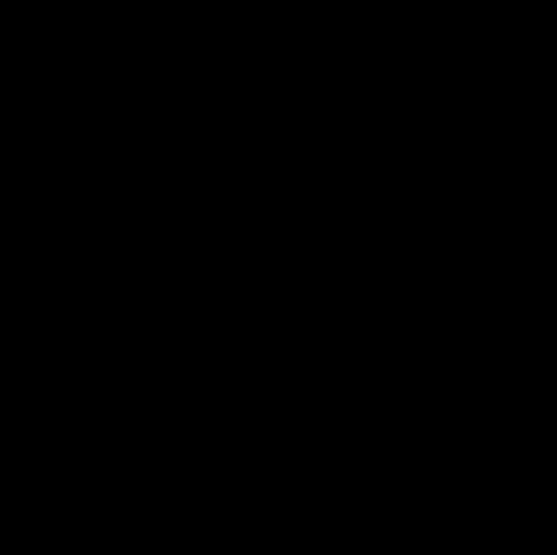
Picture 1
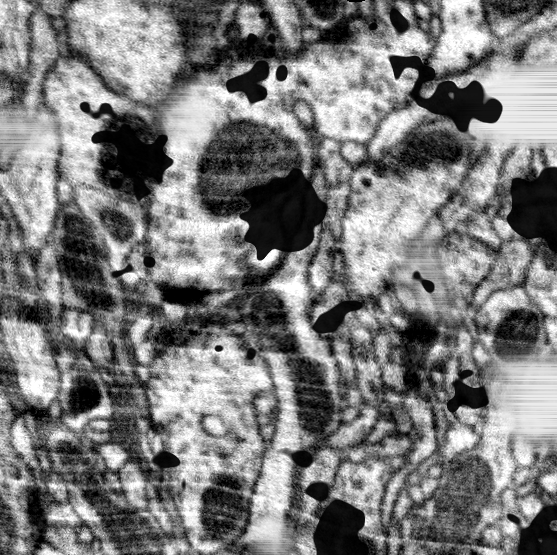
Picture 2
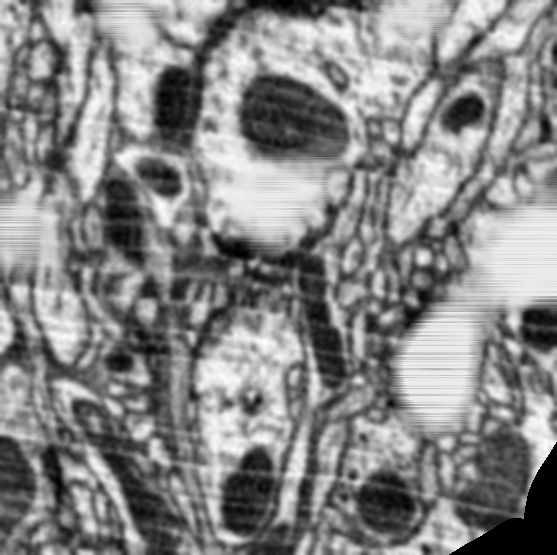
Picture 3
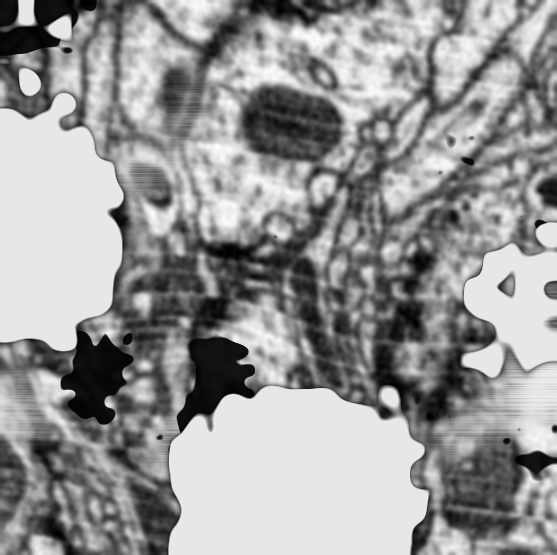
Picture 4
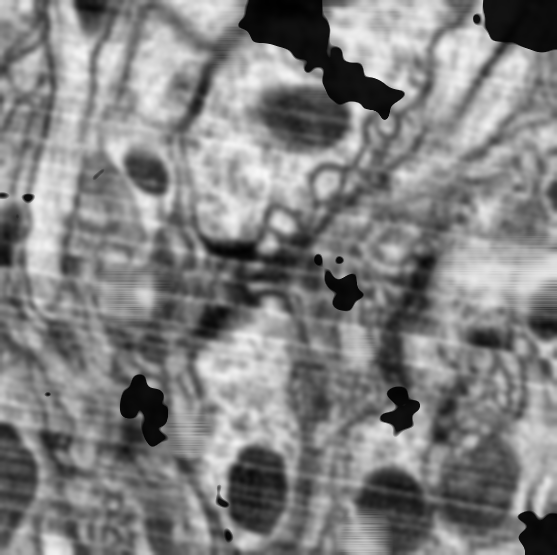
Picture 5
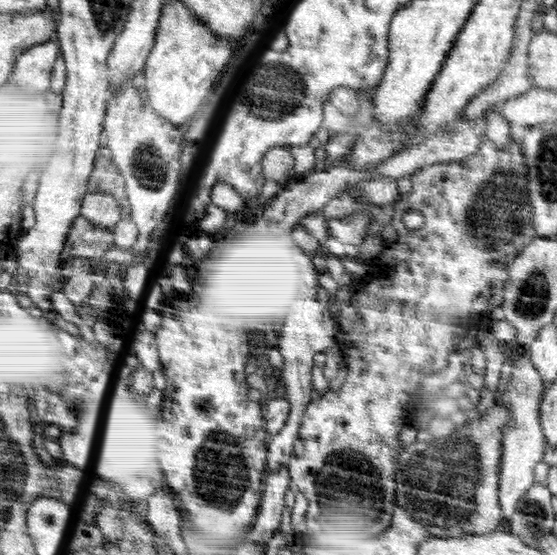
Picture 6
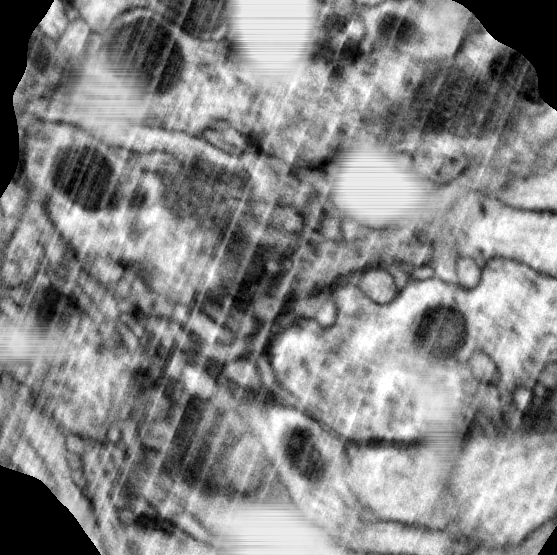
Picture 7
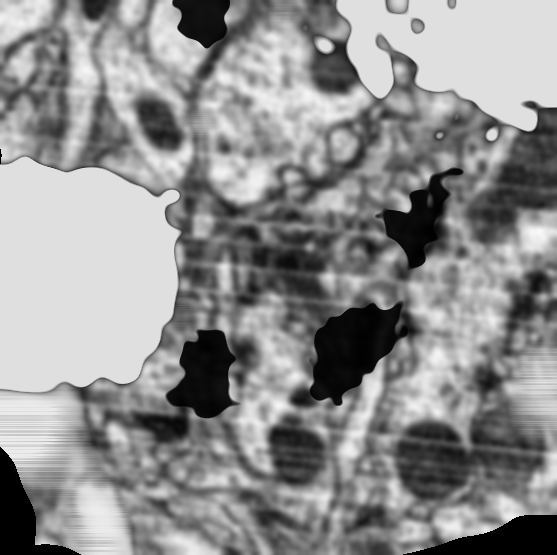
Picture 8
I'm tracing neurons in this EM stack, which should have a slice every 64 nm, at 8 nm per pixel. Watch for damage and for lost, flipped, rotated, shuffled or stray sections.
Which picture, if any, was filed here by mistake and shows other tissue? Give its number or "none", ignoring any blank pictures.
none

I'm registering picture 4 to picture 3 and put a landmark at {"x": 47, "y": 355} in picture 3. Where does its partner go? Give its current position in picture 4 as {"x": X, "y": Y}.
{"x": 33, "y": 353}

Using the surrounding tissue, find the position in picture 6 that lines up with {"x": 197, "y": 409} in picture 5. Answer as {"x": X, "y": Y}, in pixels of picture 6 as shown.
{"x": 159, "y": 388}

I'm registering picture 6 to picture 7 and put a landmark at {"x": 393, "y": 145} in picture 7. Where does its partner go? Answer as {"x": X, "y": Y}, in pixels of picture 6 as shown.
{"x": 423, "y": 237}

